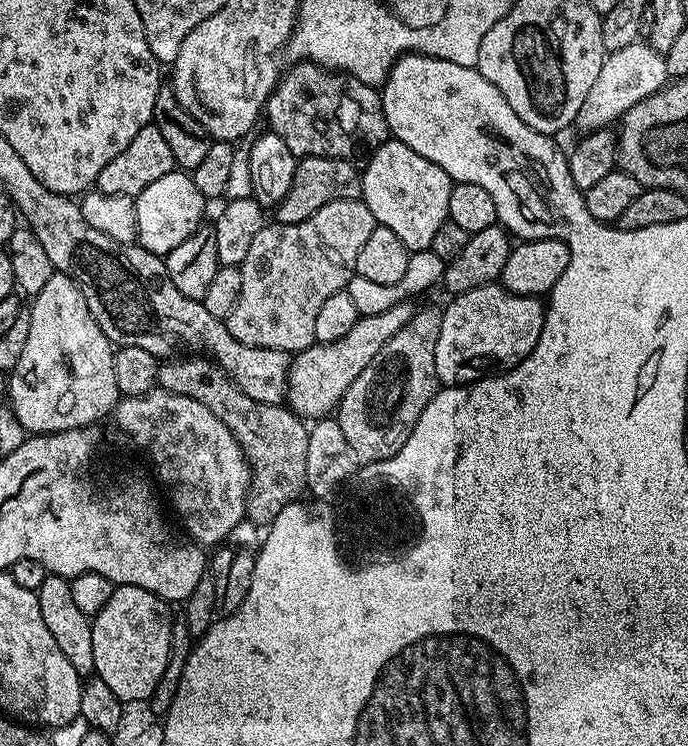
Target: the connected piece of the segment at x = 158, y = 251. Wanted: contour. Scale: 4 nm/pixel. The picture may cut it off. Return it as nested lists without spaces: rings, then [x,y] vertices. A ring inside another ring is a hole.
[[[174,170],[158,182],[150,182],[146,190],[134,197],[136,205],[136,238],[140,247],[155,256],[168,256],[174,246],[186,242],[190,234],[196,232],[204,216],[206,198],[194,186],[191,175],[184,170]]]

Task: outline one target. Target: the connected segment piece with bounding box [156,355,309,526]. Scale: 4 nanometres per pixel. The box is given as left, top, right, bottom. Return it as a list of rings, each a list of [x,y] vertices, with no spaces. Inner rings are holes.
[[[192,356],[189,360],[172,360],[169,364],[161,363],[156,370],[159,387],[165,388],[173,397],[185,396],[202,402],[236,435],[254,471],[247,519],[267,526],[285,506],[299,497],[296,495],[300,491],[305,491],[309,425],[291,407],[250,398],[250,394],[243,392],[215,360],[200,356]]]

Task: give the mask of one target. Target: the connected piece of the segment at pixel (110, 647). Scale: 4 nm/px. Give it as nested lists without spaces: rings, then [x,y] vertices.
[[[122,584],[113,587],[110,602],[102,606],[99,614],[91,617],[92,637],[94,638],[94,666],[95,675],[122,702],[128,700],[151,701],[154,690],[166,670],[166,662],[172,645],[173,613],[168,613],[169,605],[150,590],[142,590],[138,586]]]

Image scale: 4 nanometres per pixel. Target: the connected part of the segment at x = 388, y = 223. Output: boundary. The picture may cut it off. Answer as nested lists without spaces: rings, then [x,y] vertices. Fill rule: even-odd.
[[[395,138],[371,149],[368,158],[368,165],[360,172],[360,185],[364,191],[364,205],[370,214],[374,214],[377,225],[394,230],[409,253],[429,251],[438,226],[448,220],[450,190],[454,181],[442,166],[434,166],[430,158],[422,158],[422,154],[410,150],[410,146]]]

